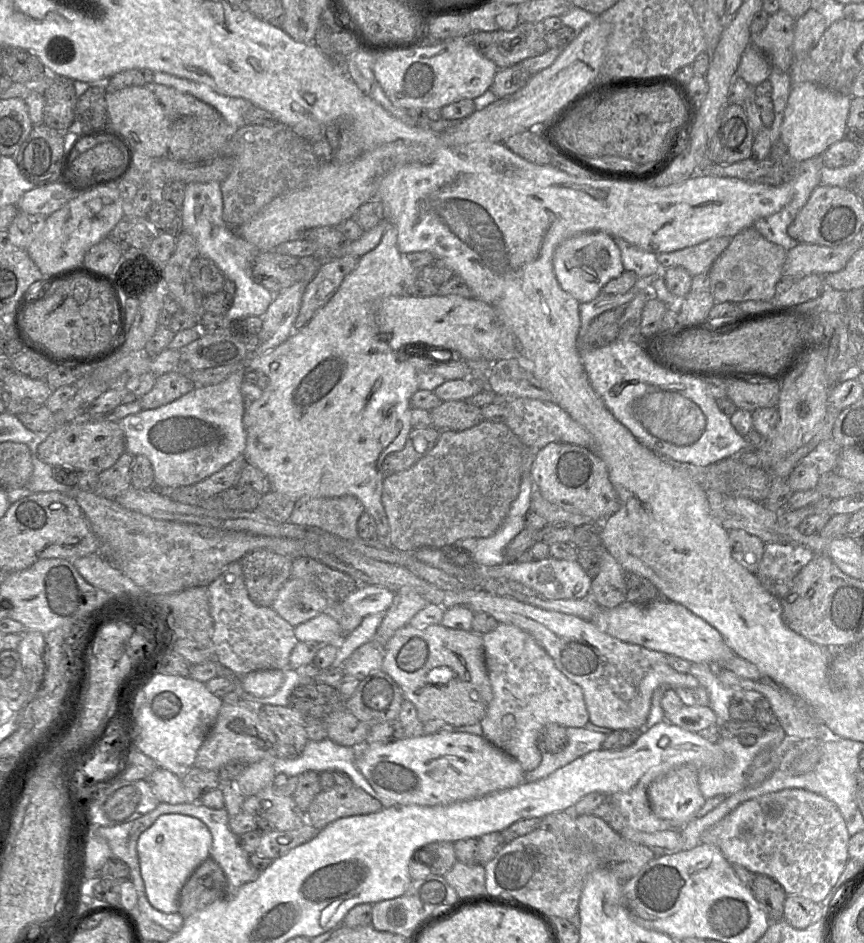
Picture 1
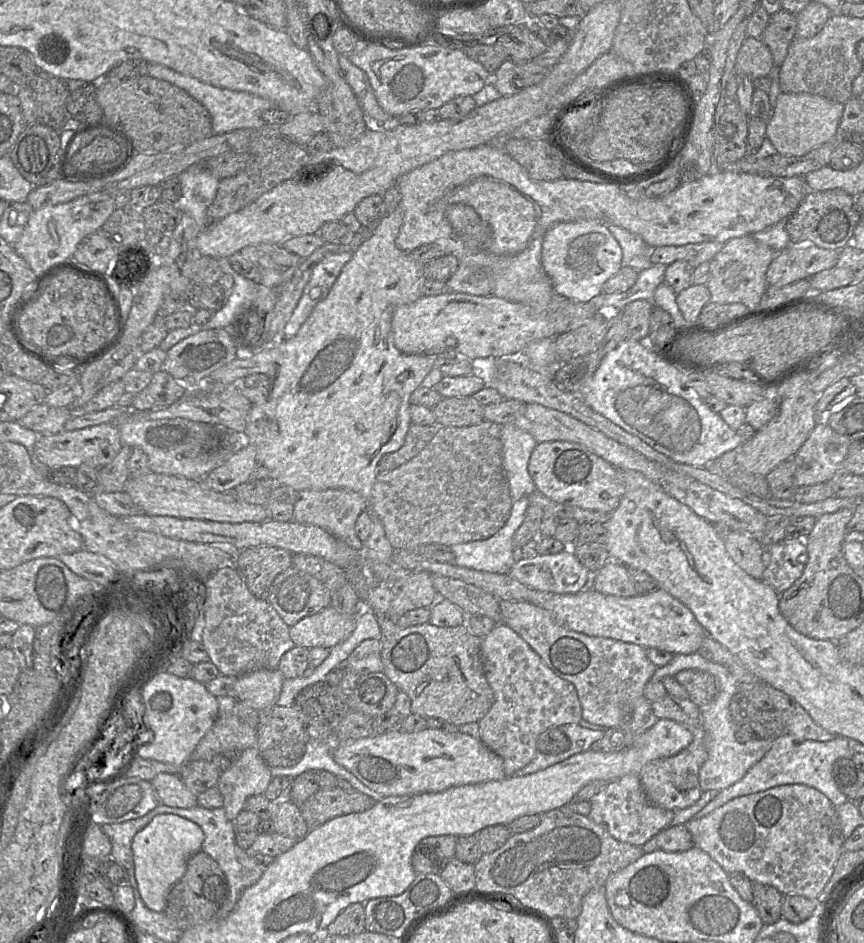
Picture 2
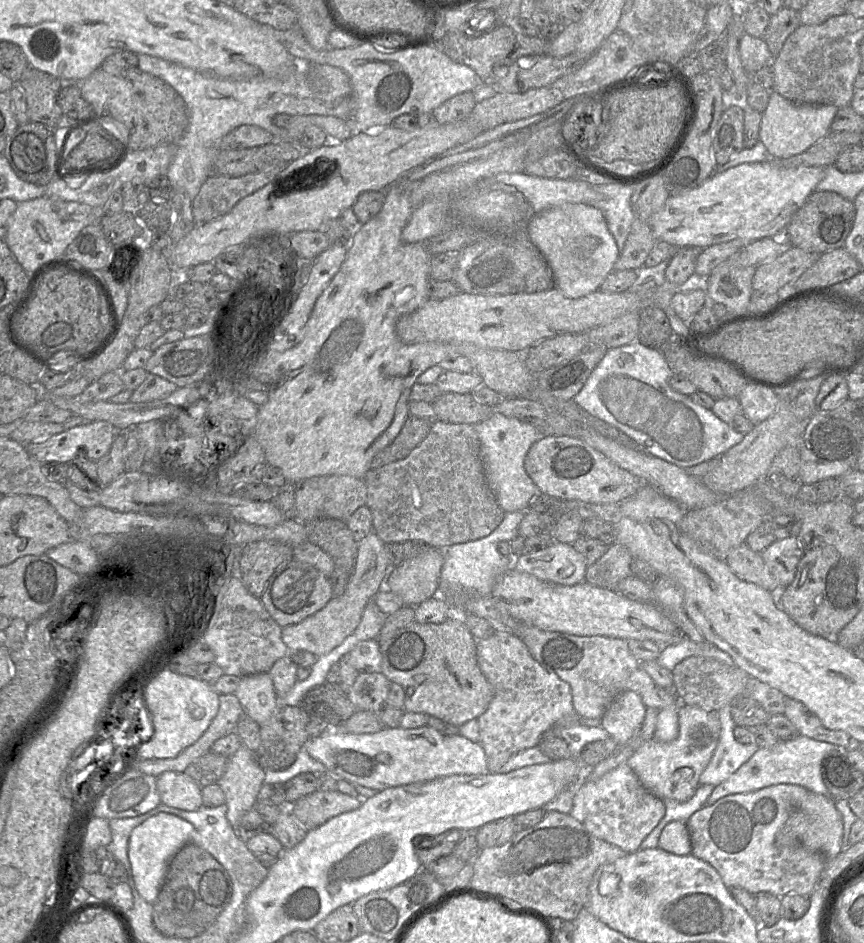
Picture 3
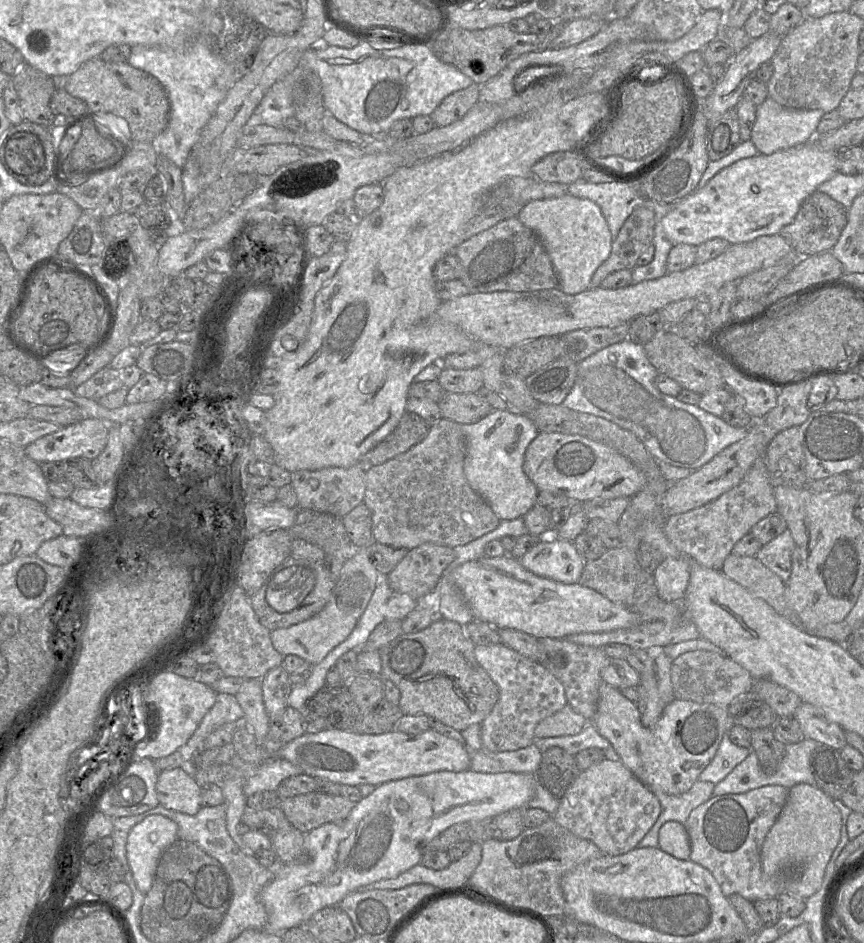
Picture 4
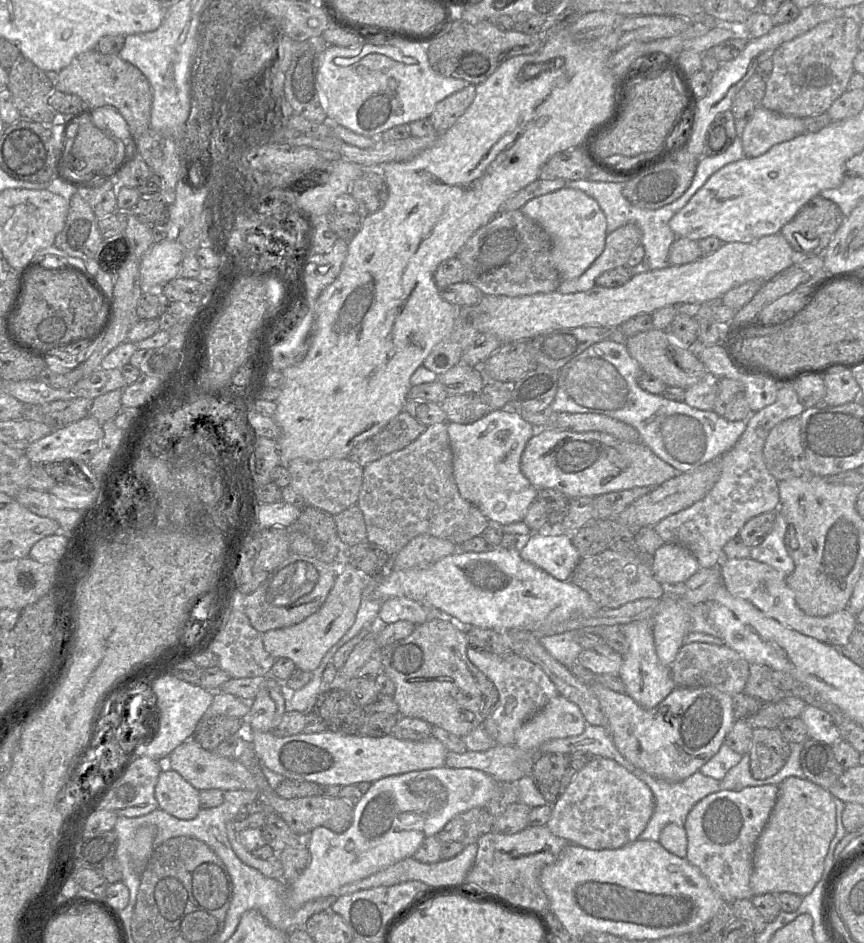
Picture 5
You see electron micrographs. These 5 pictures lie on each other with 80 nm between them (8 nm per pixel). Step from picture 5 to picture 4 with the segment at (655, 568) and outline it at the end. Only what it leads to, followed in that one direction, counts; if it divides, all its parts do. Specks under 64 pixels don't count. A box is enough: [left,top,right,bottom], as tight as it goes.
[653,556,692,601]

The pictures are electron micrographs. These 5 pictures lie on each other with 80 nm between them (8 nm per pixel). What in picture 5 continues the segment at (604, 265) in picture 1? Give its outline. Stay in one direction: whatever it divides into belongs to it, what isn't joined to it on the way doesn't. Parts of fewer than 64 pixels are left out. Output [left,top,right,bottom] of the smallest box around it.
[520,187,607,282]

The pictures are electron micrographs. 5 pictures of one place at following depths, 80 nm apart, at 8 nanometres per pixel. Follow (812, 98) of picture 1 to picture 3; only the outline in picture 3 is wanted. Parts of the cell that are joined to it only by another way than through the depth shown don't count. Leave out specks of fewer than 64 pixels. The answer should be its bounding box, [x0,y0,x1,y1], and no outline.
[759,91,838,159]

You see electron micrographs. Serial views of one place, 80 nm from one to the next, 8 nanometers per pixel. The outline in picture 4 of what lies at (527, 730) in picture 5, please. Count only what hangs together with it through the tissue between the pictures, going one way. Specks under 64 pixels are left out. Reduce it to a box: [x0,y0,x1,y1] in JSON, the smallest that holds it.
[535,704,588,740]

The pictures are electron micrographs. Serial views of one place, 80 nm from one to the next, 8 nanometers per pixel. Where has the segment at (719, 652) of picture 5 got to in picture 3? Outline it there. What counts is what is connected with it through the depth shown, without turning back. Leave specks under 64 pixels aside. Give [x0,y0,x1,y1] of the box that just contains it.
[672,656,748,712]

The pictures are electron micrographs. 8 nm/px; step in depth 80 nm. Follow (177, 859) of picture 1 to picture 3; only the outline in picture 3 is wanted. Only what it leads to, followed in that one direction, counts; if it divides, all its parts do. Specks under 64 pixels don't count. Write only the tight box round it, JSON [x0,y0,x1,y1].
[128,813,194,904]

